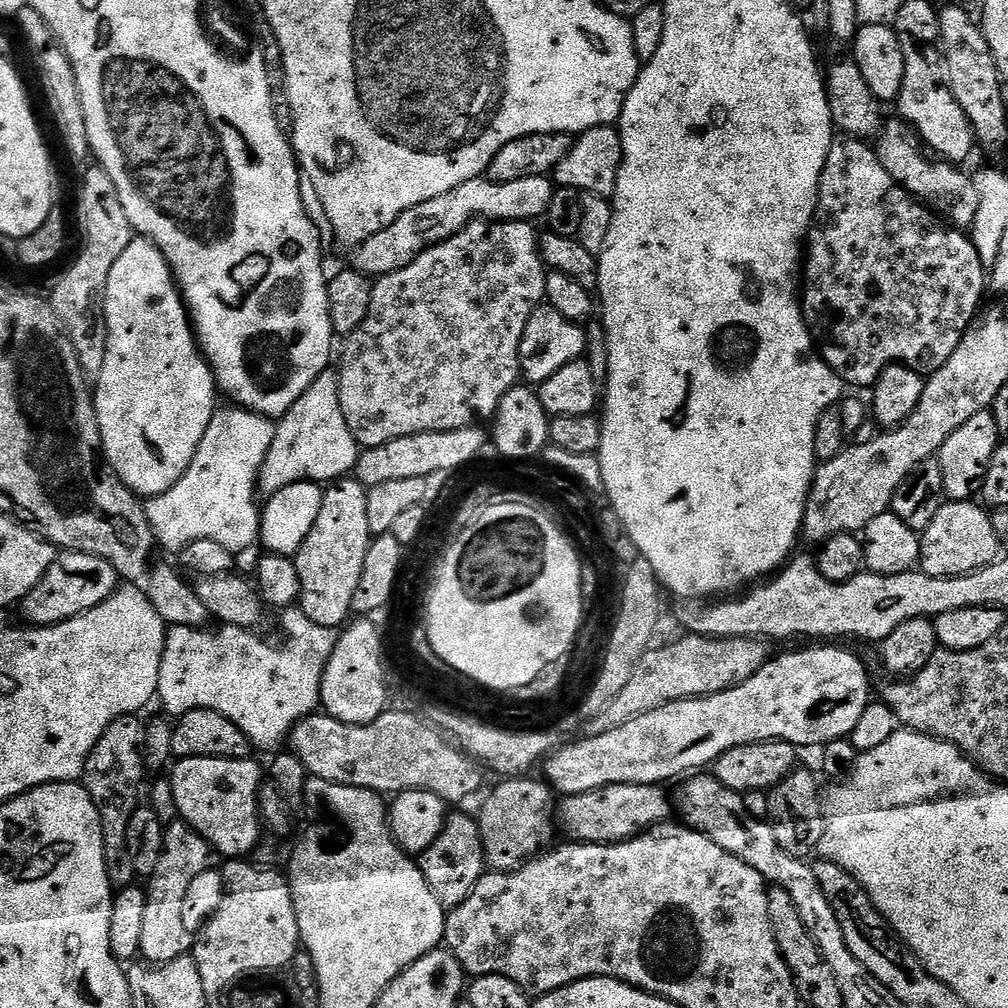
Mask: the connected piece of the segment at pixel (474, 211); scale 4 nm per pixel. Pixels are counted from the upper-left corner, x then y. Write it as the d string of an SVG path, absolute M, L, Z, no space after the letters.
M548 176L518 178L518 182L494 182L487 178L462 182L462 186L454 186L454 190L446 190L446 194L430 198L430 202L410 206L386 230L378 230L378 234L362 241L351 253L351 267L363 276L379 278L410 266L427 248L446 243L475 220L536 222L539 216L547 217L553 191L554 184Z

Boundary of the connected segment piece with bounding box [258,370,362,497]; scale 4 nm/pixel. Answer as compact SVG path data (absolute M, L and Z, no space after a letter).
M327 370L318 374L316 380L306 386L302 398L298 398L298 402L294 402L294 406L290 406L290 410L286 410L286 414L279 417L272 445L260 467L258 488L265 497L278 494L278 490L303 480L335 482L347 477L355 469L356 459L362 449L354 434L350 434L350 426L346 426L346 414L342 414L342 402L338 398L339 385L340 377L335 371Z

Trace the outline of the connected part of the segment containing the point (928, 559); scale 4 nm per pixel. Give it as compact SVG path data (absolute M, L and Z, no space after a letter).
M953 500L945 502L934 514L930 526L920 536L919 571L928 576L942 578L943 576L965 576L971 572L979 572L981 568L995 564L1001 555L1000 539L992 525L992 517L979 503L966 500Z

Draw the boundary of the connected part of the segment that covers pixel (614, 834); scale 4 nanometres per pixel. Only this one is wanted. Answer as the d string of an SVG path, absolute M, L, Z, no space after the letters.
M607 784L605 788L563 797L558 820L571 839L585 844L617 844L673 819L674 804L659 784Z

